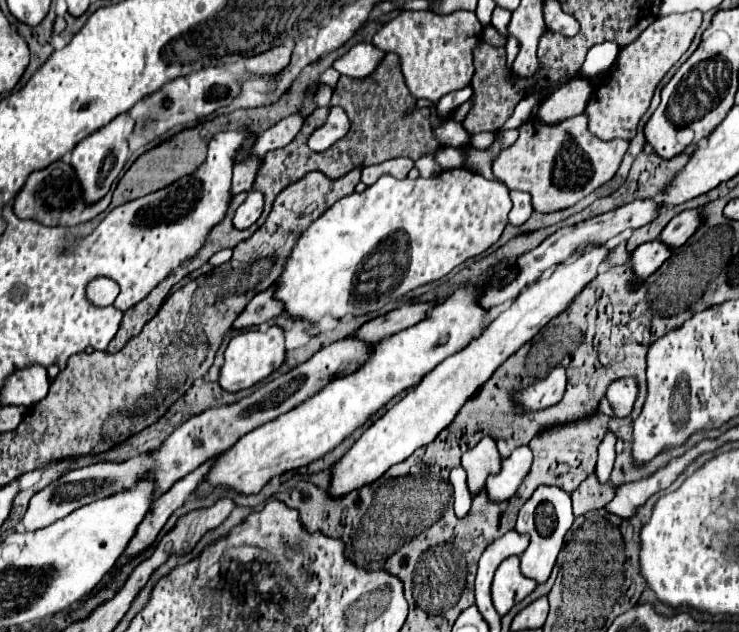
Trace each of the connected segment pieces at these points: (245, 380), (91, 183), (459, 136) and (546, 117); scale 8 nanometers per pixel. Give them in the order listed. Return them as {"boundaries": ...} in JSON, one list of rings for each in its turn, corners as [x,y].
{"boundaries":[[[[271,326],[265,334],[259,330],[245,330],[237,334],[225,350],[225,364],[219,370],[219,384],[227,392],[251,388],[257,382],[265,380],[271,372],[275,372],[283,364],[283,360],[285,360],[285,338],[281,328]]],[[[121,114],[115,120],[111,120],[111,124],[107,124],[105,128],[97,130],[97,132],[93,132],[89,138],[81,140],[81,144],[75,146],[71,166],[75,170],[75,178],[81,186],[81,198],[83,198],[85,204],[99,202],[111,190],[113,182],[117,180],[119,172],[125,166],[127,136],[133,132],[133,126],[135,126],[135,122],[127,114]]],[[[447,120],[443,126],[435,128],[435,136],[441,142],[441,146],[461,148],[461,146],[469,144],[469,134],[465,132],[465,128],[459,122],[453,122],[453,120]]],[[[575,78],[563,84],[557,92],[549,94],[541,102],[537,116],[545,124],[559,124],[561,120],[581,114],[587,108],[591,94],[593,94],[591,82],[587,78]]]]}

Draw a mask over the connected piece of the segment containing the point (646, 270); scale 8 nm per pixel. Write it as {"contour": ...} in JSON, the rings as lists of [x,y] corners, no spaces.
{"contour":[[[653,240],[647,244],[641,244],[635,252],[633,252],[633,272],[639,280],[649,278],[667,258],[671,256],[671,248],[667,244],[663,244],[661,240]]]}

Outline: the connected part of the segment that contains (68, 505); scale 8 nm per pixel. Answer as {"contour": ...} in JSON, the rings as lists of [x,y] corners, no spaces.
{"contour":[[[345,338],[345,340],[333,342],[325,348],[321,348],[311,360],[307,360],[307,362],[299,364],[297,368],[289,370],[287,374],[263,384],[261,388],[257,388],[253,394],[241,398],[239,402],[229,404],[229,406],[209,408],[197,416],[191,416],[155,452],[147,452],[147,454],[129,458],[121,464],[105,462],[105,464],[93,464],[93,466],[87,466],[81,470],[73,470],[31,498],[31,504],[29,504],[27,514],[23,516],[21,524],[29,532],[33,532],[37,528],[45,528],[45,526],[61,520],[63,516],[69,516],[73,510],[77,510],[85,504],[91,504],[95,500],[101,500],[101,498],[107,498],[107,496],[133,488],[143,476],[149,476],[153,480],[153,498],[157,498],[157,496],[165,494],[167,490],[171,490],[171,486],[177,480],[185,478],[189,472],[199,468],[203,462],[229,450],[247,432],[297,408],[307,398],[315,396],[333,378],[357,372],[357,368],[361,368],[361,364],[365,364],[365,360],[369,360],[373,348],[375,346],[371,342],[365,342],[359,338]]]}

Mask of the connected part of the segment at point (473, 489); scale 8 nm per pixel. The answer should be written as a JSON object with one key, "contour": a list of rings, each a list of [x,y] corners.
{"contour":[[[483,438],[475,448],[467,450],[461,458],[461,466],[467,472],[467,488],[471,496],[477,496],[485,488],[487,478],[501,472],[501,454],[495,440]]]}

